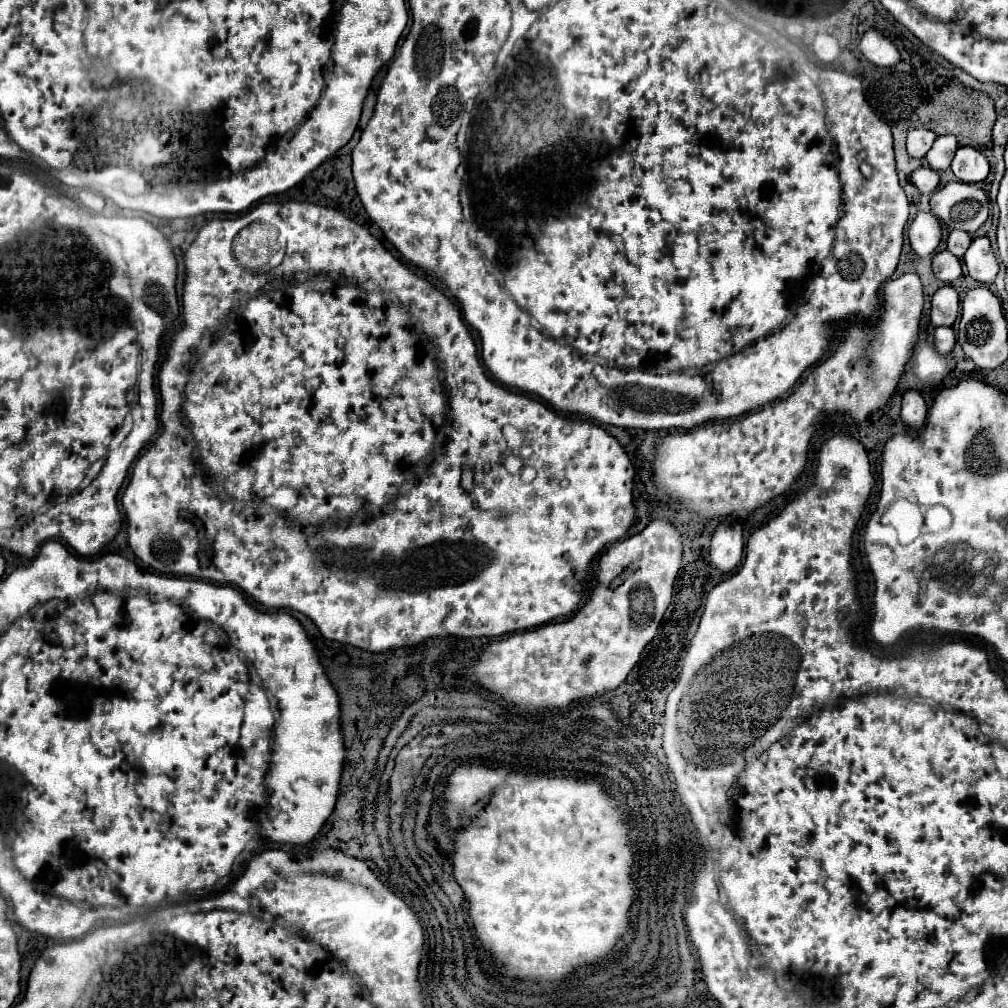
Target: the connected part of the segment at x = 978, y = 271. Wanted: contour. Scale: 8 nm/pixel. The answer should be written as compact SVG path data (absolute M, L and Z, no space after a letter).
M988 237L972 239L968 251L964 253L964 265L972 279L980 283L994 283L998 273L998 261L990 247Z

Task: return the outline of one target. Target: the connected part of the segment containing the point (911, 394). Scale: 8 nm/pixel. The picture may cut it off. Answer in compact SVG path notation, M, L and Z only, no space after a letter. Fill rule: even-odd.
M908 389L902 395L902 421L908 423L910 427L922 427L926 419L926 401L922 399L920 391Z

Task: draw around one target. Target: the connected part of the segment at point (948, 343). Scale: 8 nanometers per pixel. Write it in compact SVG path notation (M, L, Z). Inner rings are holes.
M936 327L934 331L934 345L940 353L948 353L952 347L954 347L954 341L956 341L956 335L950 327Z

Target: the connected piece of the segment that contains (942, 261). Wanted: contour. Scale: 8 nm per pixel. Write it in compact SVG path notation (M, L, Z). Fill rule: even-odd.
M940 251L932 257L932 271L942 283L952 283L962 275L962 265L950 251Z

